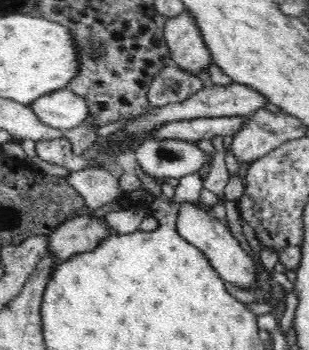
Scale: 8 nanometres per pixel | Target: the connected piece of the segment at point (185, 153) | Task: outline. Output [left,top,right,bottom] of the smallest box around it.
[135,139,212,179]

